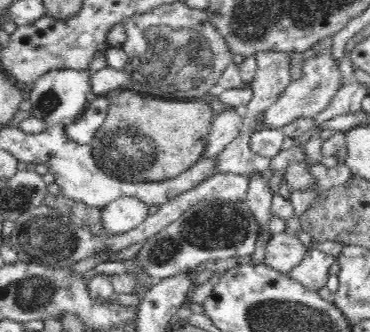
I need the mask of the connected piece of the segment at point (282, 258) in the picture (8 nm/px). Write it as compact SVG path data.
M287 232L271 235L265 246L264 264L284 274L296 269L309 251L296 235Z

